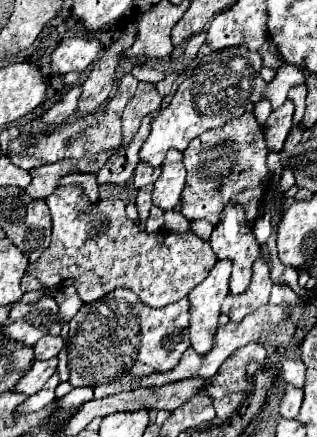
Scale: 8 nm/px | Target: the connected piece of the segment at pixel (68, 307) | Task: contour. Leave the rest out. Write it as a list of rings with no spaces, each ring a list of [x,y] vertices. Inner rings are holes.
[[[74,286],[60,288],[60,290],[58,290],[58,294],[56,294],[54,298],[56,298],[58,308],[60,308],[60,312],[58,312],[58,320],[60,320],[60,324],[70,322],[70,320],[74,318],[74,314],[80,310],[80,306],[84,304],[84,302],[78,298],[78,294],[76,294],[76,288],[74,288]]]

